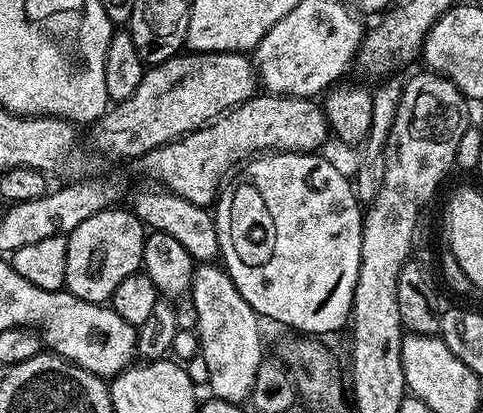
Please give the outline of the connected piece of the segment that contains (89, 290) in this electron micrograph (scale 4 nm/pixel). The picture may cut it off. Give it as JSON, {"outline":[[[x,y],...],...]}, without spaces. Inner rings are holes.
{"outline":[[[109,207],[98,211],[98,215],[90,215],[86,223],[78,223],[78,227],[74,227],[74,231],[67,236],[64,284],[67,292],[73,293],[78,300],[111,302],[118,283],[122,283],[126,275],[141,272],[146,226],[135,212],[128,210],[127,213],[120,208]]]}

